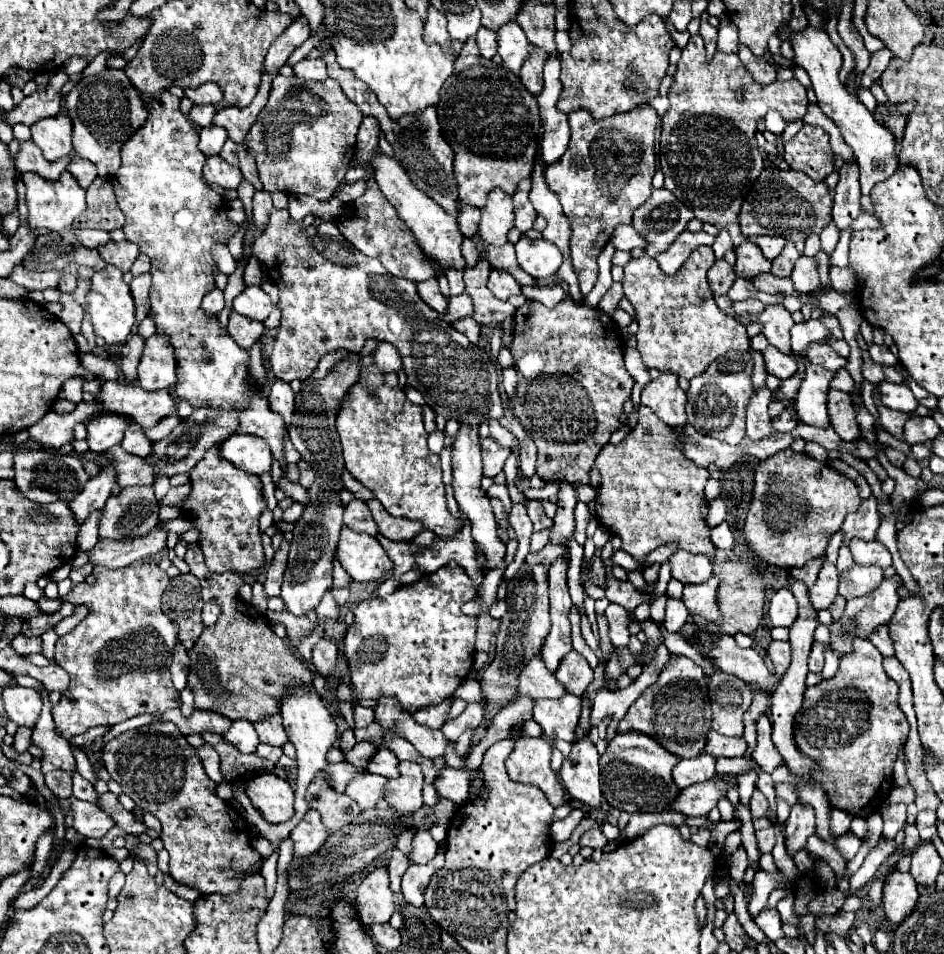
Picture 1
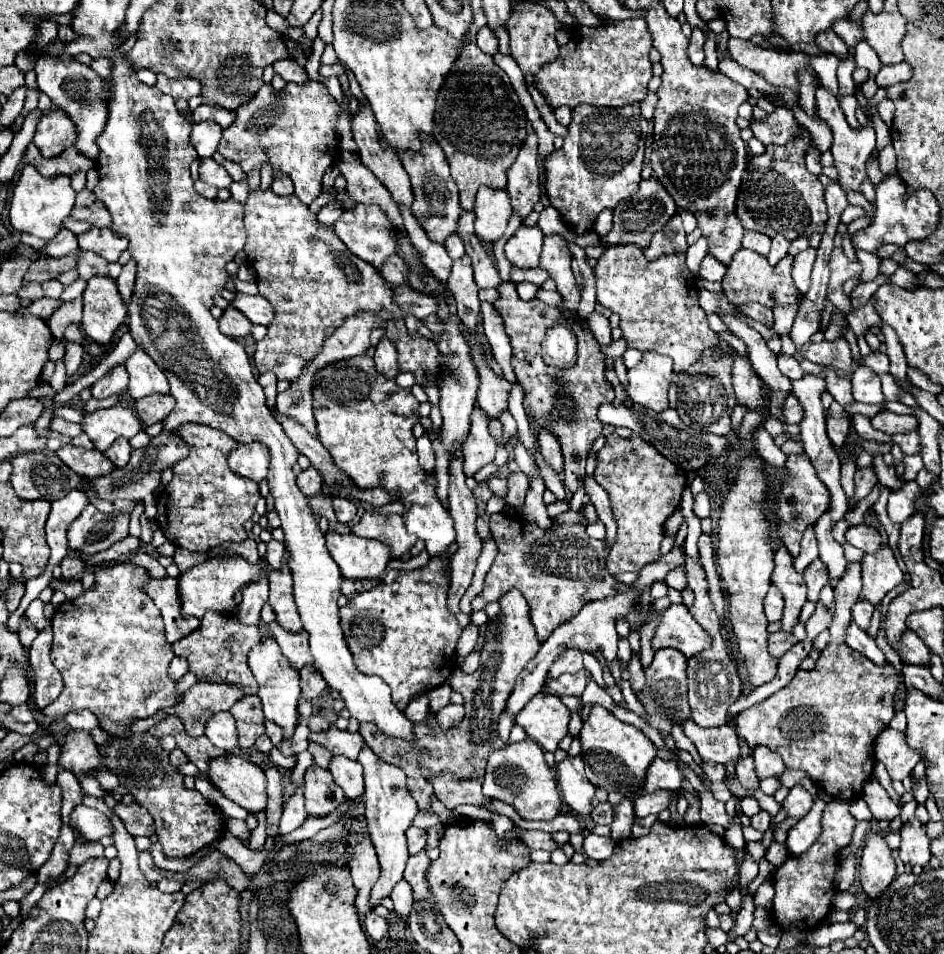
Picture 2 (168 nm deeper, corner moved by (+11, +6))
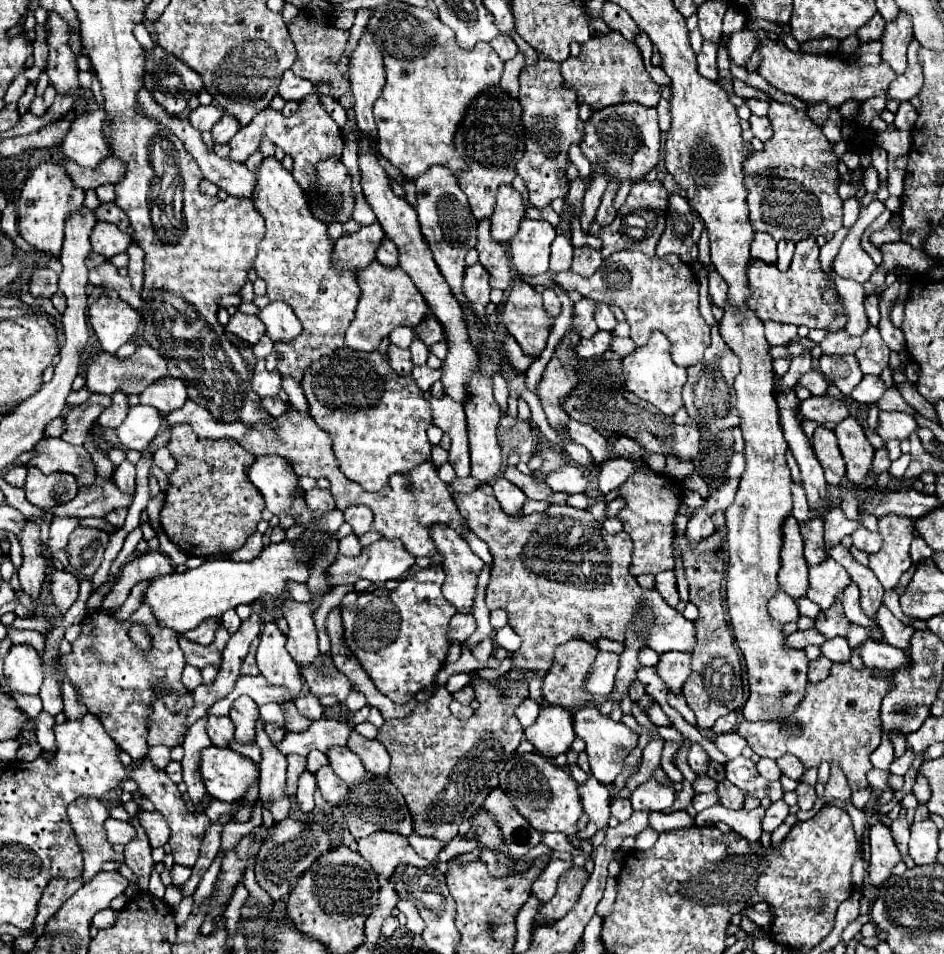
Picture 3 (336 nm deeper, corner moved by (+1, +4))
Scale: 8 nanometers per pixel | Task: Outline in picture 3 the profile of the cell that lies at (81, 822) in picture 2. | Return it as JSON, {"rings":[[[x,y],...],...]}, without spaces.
{"rings":[[[112,817],[106,819],[104,827],[106,827],[110,843],[126,845],[136,837],[136,831],[134,831],[134,827],[130,823],[124,823],[124,821],[118,821],[118,819],[112,819]]]}

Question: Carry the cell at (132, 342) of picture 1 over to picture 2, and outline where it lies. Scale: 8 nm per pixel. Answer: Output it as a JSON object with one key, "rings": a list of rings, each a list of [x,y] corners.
{"rings":[[[116,365],[112,367],[100,381],[96,381],[92,385],[92,397],[96,399],[104,399],[116,393],[124,393],[128,385],[128,373],[124,365]]]}

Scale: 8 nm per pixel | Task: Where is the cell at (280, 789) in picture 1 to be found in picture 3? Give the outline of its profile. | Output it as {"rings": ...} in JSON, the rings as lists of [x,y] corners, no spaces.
{"rings":[[[210,745],[200,751],[200,775],[202,783],[218,801],[244,799],[248,785],[256,781],[258,765],[232,749],[220,749]]]}

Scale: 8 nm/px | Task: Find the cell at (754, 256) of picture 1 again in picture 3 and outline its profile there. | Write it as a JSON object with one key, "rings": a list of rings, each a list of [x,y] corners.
{"rings":[[[812,237],[798,241],[792,265],[786,273],[780,273],[774,265],[768,265],[764,261],[754,259],[750,263],[748,267],[748,281],[752,289],[750,307],[756,311],[756,315],[762,321],[794,323],[794,325],[806,325],[810,329],[826,329],[826,331],[840,331],[846,327],[846,311],[842,307],[842,301],[838,299],[838,305],[832,307],[822,299],[824,287],[832,285],[832,281],[820,267],[818,249],[820,247],[816,239]]]}

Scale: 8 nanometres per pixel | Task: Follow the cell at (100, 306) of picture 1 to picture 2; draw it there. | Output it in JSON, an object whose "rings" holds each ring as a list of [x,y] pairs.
{"rings":[[[108,275],[92,277],[82,295],[82,303],[84,315],[80,329],[88,339],[106,345],[128,315],[114,279]]]}

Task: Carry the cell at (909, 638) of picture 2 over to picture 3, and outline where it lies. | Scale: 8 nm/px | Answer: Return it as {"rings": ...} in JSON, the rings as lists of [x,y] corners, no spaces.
{"rings":[[[882,605],[882,607],[876,611],[876,623],[880,625],[886,643],[890,643],[892,647],[898,647],[898,649],[908,649],[908,641],[910,641],[914,629],[908,627],[908,625],[904,625],[902,621],[898,621],[898,619],[888,611],[886,605]]]}

